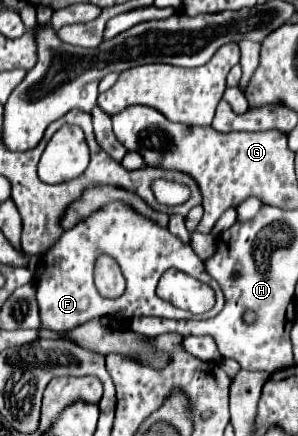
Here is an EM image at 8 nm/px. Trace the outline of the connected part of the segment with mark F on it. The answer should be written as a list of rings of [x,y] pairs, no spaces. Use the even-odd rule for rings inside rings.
[[[111,202],[103,206],[101,210],[93,212],[73,228],[65,230],[57,242],[41,256],[41,266],[45,266],[45,274],[41,278],[35,276],[35,300],[39,304],[39,316],[41,316],[41,328],[63,332],[73,330],[93,318],[103,316],[115,316],[119,314],[123,318],[123,324],[129,322],[133,316],[159,316],[159,318],[213,318],[223,308],[223,292],[217,286],[209,274],[205,274],[203,260],[197,258],[193,248],[185,242],[181,242],[179,236],[173,236],[167,228],[161,228],[157,222],[141,216],[131,206],[123,202]],[[99,256],[113,256],[117,264],[121,266],[121,272],[127,280],[127,292],[121,298],[107,300],[99,296],[95,284],[93,284],[93,264]],[[169,268],[179,268],[185,274],[209,284],[215,290],[217,302],[215,306],[201,314],[193,316],[191,312],[179,310],[173,304],[161,300],[155,294],[157,282],[161,274]]]

